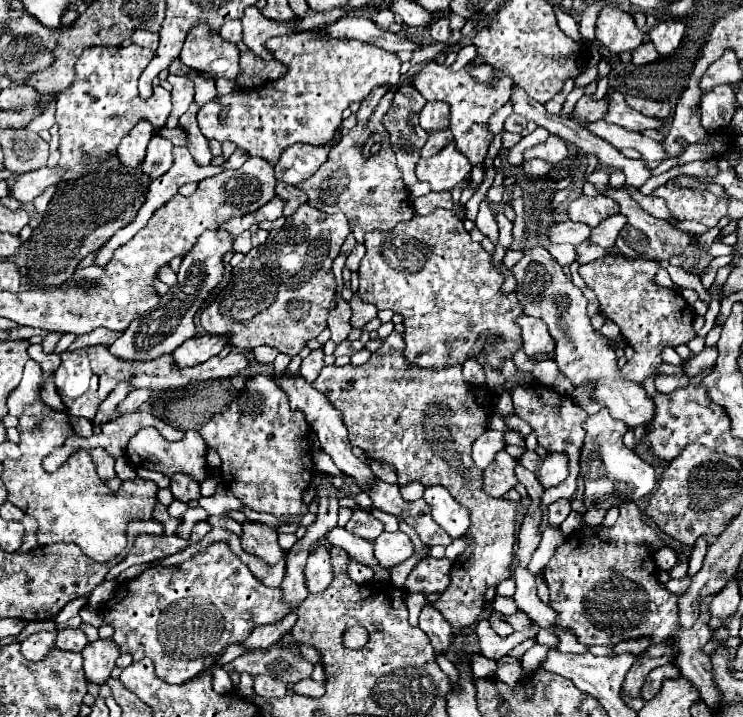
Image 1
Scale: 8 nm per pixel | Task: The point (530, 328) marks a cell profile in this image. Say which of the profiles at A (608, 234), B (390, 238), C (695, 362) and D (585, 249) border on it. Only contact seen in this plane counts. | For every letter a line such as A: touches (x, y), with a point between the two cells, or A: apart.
A: apart
B: touches (520, 329)
C: apart
D: apart

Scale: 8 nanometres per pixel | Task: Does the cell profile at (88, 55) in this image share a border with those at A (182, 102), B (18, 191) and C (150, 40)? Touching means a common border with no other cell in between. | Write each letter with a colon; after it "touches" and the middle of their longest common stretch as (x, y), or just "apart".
A: touches (169, 112)
B: touches (62, 173)
C: touches (143, 47)

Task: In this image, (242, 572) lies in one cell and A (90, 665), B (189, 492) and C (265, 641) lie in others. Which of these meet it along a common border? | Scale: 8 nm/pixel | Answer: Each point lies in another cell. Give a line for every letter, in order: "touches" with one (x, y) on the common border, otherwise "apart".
A: touches (116, 645)
B: apart
C: touches (263, 625)

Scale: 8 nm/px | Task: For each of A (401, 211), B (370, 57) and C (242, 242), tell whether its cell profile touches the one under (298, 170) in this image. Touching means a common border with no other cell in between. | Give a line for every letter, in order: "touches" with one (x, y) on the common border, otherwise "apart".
A: touches (316, 169)
B: touches (298, 143)
C: apart

